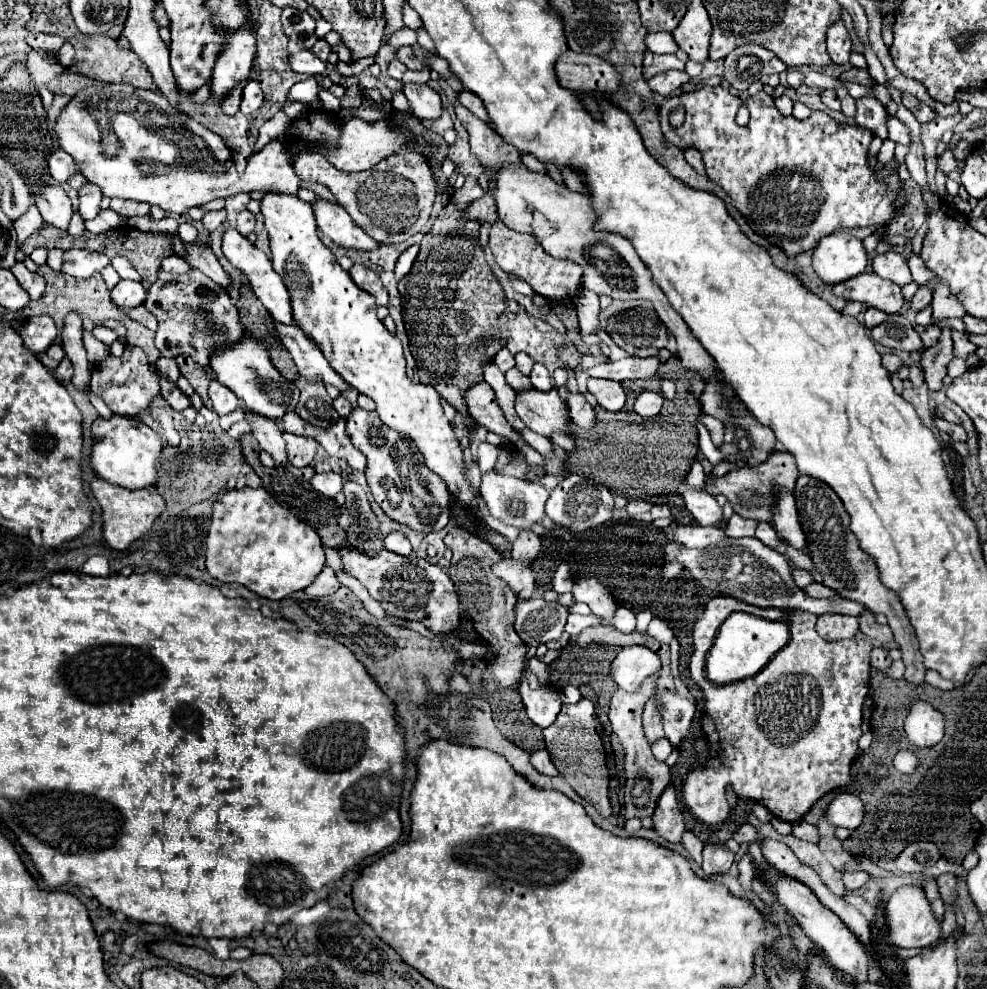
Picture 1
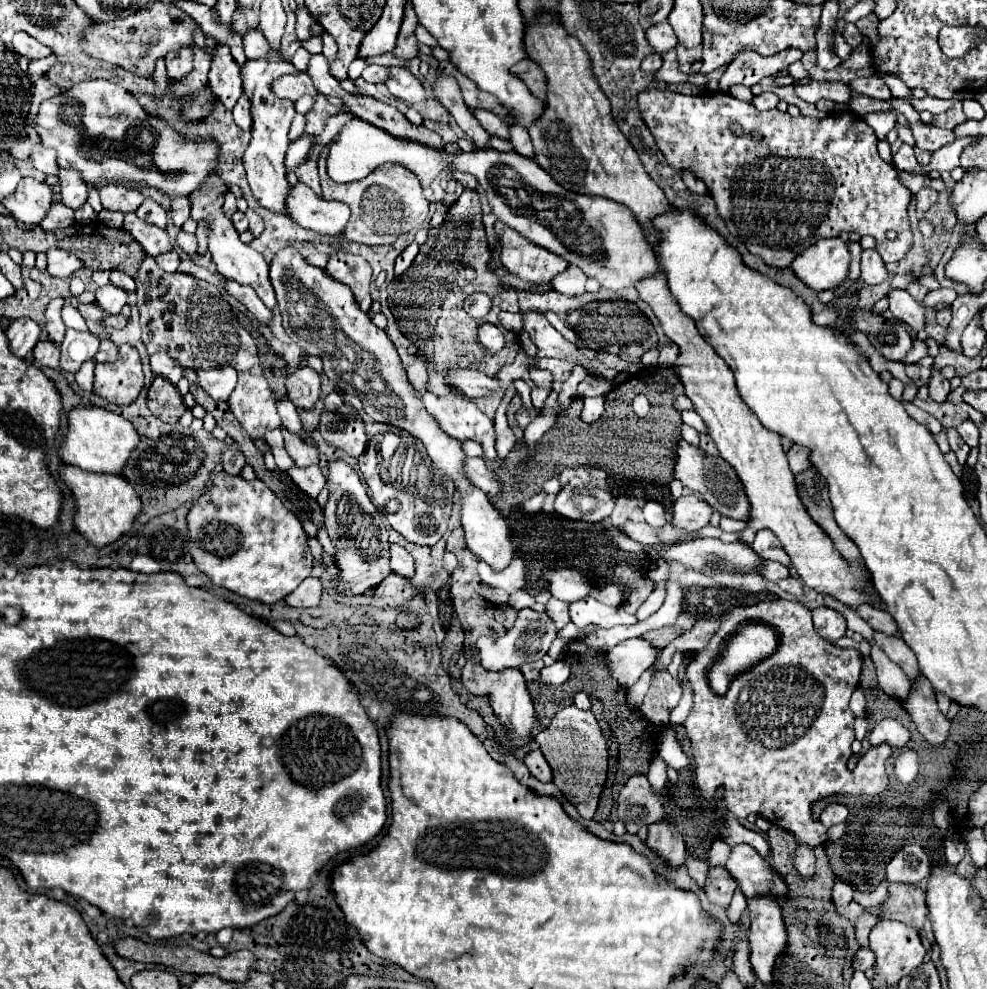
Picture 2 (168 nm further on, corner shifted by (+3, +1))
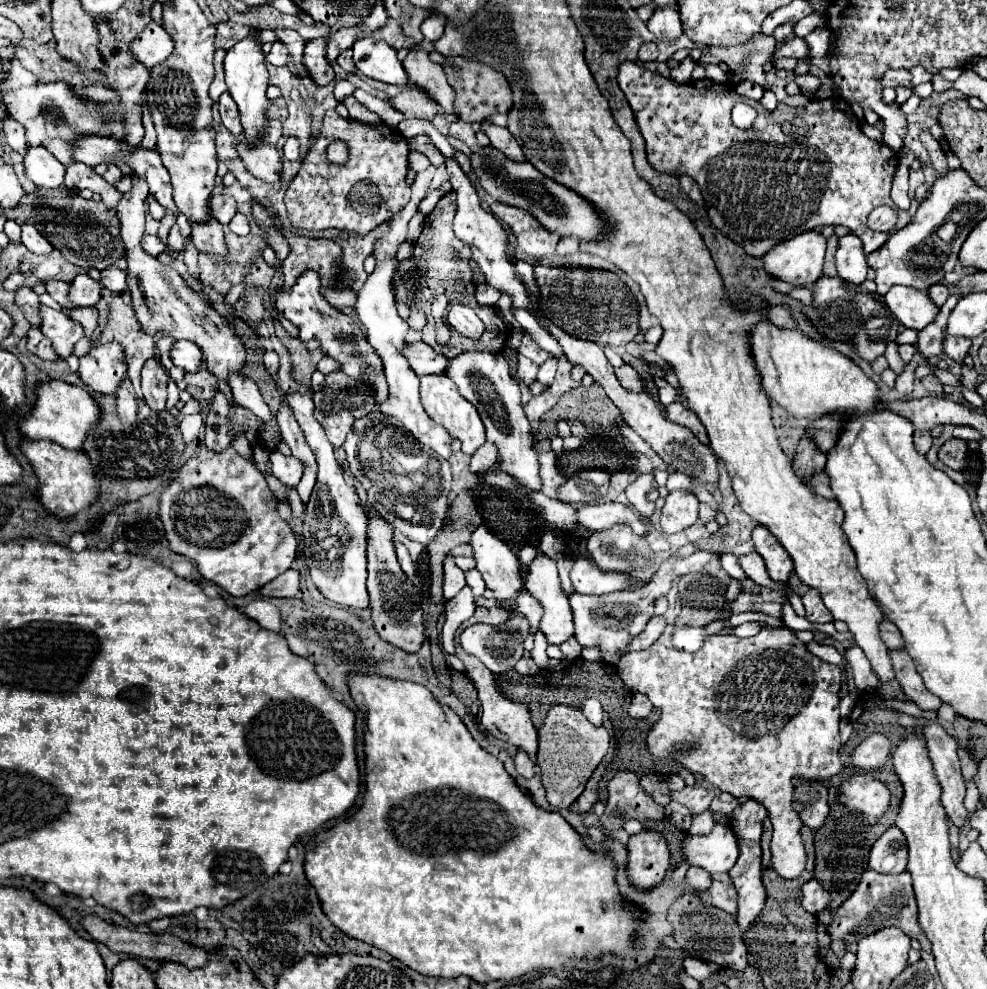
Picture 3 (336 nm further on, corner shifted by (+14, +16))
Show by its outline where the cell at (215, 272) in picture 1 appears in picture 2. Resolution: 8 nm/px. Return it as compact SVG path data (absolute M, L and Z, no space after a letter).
M125 213L123 227L125 227L125 231L131 233L133 239L137 239L141 243L141 247L147 251L147 255L157 257L159 253L171 251L167 231L159 229L157 225L149 223L149 221L141 221L135 213Z

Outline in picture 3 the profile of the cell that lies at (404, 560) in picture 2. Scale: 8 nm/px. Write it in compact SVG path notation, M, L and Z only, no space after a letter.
M396 542L394 546L396 546L396 556L398 556L398 562L400 562L404 574L406 574L406 576L414 576L414 564L412 564L412 558L410 558L406 546L400 544L400 542Z

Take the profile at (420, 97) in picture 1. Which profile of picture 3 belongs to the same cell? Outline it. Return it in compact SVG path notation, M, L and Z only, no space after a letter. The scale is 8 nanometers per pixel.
M364 36L352 46L352 52L360 74L396 86L404 86L408 82L406 70L398 60L396 50L386 42L374 40L372 36Z

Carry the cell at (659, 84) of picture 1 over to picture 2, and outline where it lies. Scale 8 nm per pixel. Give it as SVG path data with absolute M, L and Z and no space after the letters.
M669 49L663 53L663 67L655 73L655 77L661 83L683 83L683 81L687 81L687 75L679 71L675 49Z

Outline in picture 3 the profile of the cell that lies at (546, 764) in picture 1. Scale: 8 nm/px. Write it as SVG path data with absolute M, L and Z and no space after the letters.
M518 750L518 754L514 756L514 762L516 762L516 770L518 770L518 774L524 776L524 778L532 778L532 776L538 772L534 760L532 760L524 750Z

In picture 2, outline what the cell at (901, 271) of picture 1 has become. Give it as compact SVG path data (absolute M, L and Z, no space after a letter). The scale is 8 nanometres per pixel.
M867 249L861 253L861 283L867 285L879 285L887 279L887 267L883 263L883 259L879 257L879 253L875 249Z

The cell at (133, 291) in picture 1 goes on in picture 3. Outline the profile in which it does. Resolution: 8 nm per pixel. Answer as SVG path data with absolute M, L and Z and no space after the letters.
M78 274L70 284L70 300L74 306L96 306L102 298L102 282L88 274Z

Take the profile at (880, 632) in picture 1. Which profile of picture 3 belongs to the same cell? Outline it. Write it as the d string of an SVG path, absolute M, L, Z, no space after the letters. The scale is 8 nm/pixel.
M888 650L888 656L894 666L896 680L900 682L902 690L908 694L912 702L916 702L922 710L938 710L942 700L924 688L924 682L920 680L920 674L914 668L912 658L908 656L906 650Z

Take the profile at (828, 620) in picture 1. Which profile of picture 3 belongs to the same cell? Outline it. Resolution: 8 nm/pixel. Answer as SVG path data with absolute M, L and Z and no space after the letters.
M808 590L802 596L802 602L804 602L804 608L806 608L806 620L820 622L820 624L832 620L832 614L828 612L828 608L824 608L822 596L816 590Z

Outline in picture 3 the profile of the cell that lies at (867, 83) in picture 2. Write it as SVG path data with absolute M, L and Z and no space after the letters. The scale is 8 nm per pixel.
M888 70L880 82L882 86L890 86L890 88L896 88L900 84L910 86L910 72L908 70Z

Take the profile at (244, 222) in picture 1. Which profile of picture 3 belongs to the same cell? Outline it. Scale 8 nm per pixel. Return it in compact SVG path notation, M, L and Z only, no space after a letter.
M214 194L212 208L216 212L216 220L226 226L236 214L236 200L232 196L226 196L226 194Z

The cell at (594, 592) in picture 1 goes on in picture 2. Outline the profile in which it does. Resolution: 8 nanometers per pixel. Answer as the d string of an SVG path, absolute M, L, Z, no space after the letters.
M559 569L559 571L545 571L541 579L547 583L551 595L559 601L573 603L589 595L591 585L589 581L575 569Z

